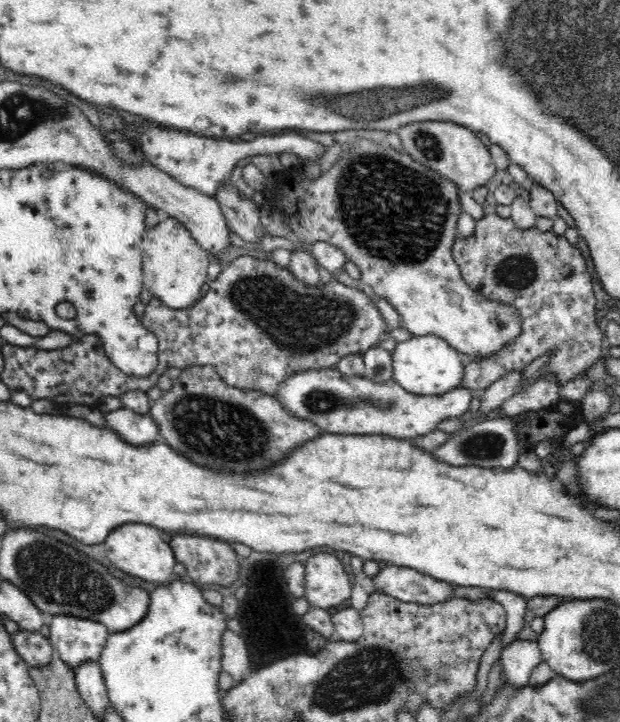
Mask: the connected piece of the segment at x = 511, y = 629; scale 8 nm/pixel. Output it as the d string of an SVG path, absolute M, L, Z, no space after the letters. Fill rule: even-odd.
M487 589L496 603L500 603L506 611L506 626L502 634L501 650L512 644L517 639L519 632L526 624L526 611L528 598L514 594L509 590Z

